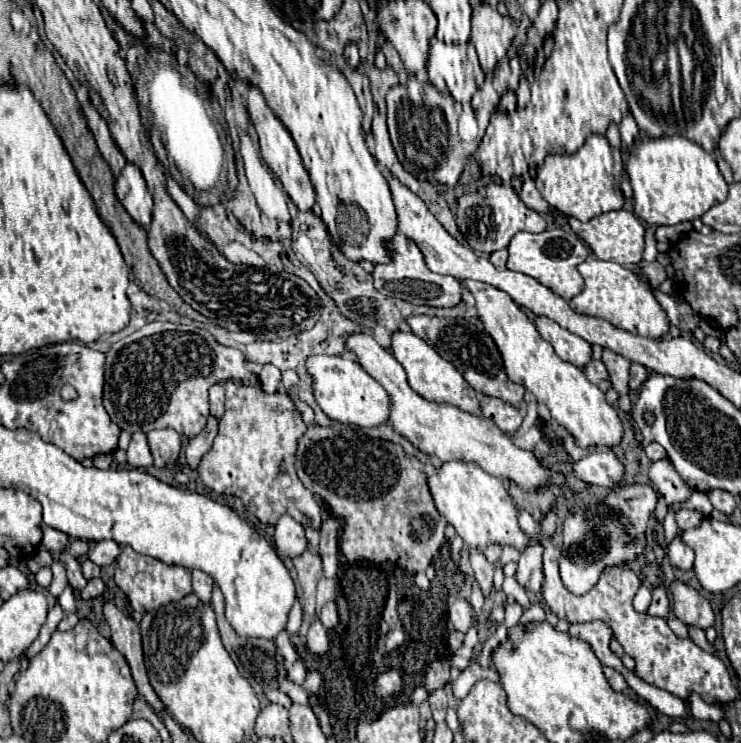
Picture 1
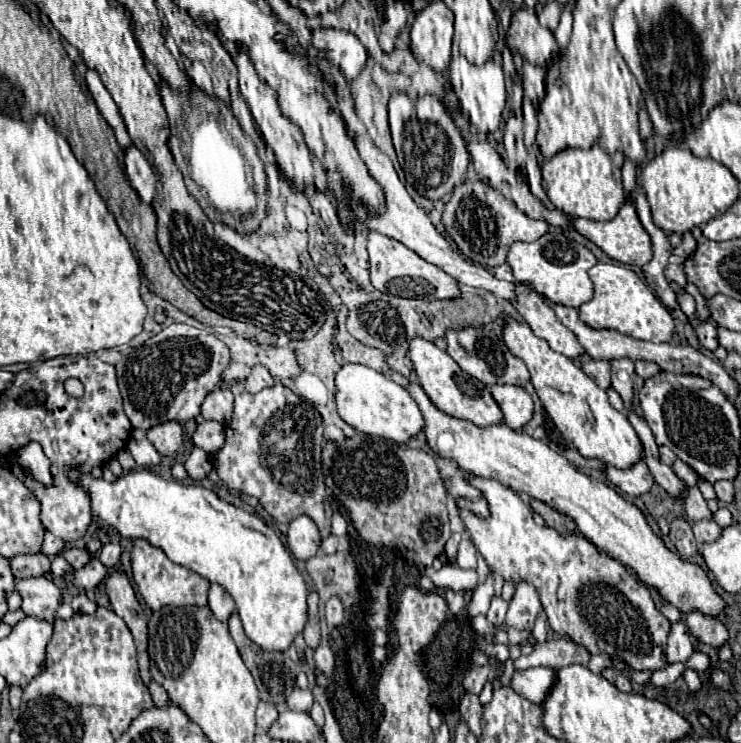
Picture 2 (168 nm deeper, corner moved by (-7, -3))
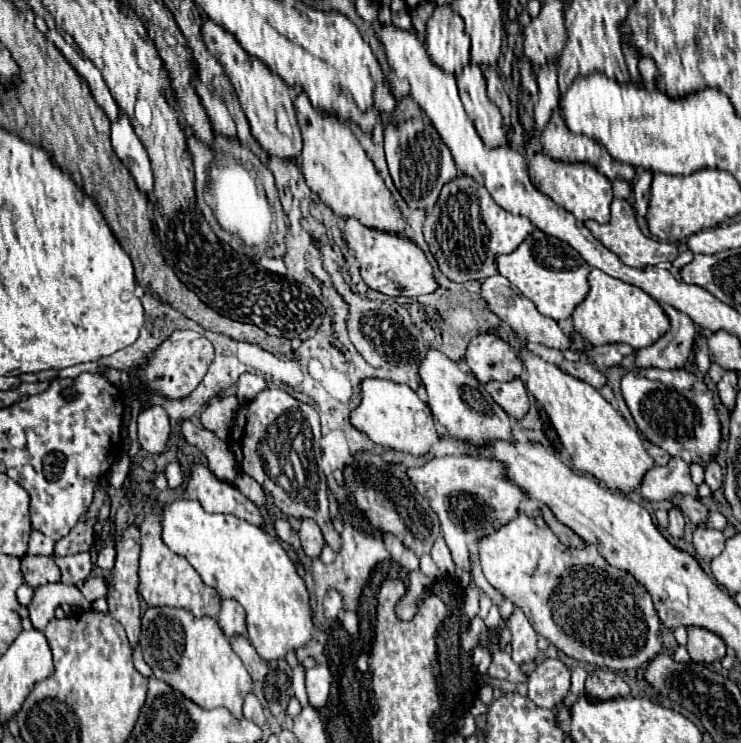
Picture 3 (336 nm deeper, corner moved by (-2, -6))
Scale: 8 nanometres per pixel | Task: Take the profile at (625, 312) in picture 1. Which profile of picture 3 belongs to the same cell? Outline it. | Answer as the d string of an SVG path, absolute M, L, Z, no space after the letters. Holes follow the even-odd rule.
M597 268L589 272L589 294L573 312L575 330L591 344L629 344L635 350L651 346L669 330L669 318L649 294L641 288L617 280Z

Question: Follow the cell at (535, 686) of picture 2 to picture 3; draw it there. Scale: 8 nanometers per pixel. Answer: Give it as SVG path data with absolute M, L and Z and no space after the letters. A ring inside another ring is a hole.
M545 658L527 678L527 698L541 708L555 710L571 688L569 668L555 658Z

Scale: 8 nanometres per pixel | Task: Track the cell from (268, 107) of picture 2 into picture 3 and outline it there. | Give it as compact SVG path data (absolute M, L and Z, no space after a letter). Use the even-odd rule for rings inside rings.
M205 18L205 24L203 24L203 38L207 38L207 46L211 46L211 52L219 58L219 62L223 64L223 68L225 68L229 80L231 80L231 84L235 88L235 94L239 98L241 110L245 112L245 116L249 120L253 138L261 144L261 148L269 156L277 156L279 160L297 162L297 156L301 156L301 132L299 132L299 126L297 126L293 102L289 98L289 86L277 74L273 74L259 58L247 54L247 50L237 42L237 38L233 34L229 34L223 26L215 24L209 18ZM277 110L285 110L285 114L289 116L289 122L293 126L293 136L291 138L279 132Z

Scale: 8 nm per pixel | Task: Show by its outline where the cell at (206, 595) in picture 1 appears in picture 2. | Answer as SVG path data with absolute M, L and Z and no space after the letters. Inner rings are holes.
M216 583L210 585L210 595L208 595L208 607L212 609L214 617L220 619L222 623L228 621L228 617L236 611L234 599L232 595L228 595L228 591Z

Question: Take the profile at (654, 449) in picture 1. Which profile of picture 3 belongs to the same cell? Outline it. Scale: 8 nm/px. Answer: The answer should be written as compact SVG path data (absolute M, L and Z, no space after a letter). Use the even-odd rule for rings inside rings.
M651 444L647 452L649 452L649 456L655 460L655 464L659 464L659 466L663 466L663 464L667 464L667 462L671 460L671 456L669 456L663 448L659 448L659 446L653 446L653 444Z

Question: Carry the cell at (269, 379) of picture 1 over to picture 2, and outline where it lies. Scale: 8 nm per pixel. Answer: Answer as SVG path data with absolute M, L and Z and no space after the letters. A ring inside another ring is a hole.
M254 365L252 371L250 371L250 375L246 377L246 383L244 383L244 385L246 385L246 389L248 389L250 393L258 393L258 391L262 391L264 387L274 385L274 379L272 379L272 375L268 373L266 367Z

